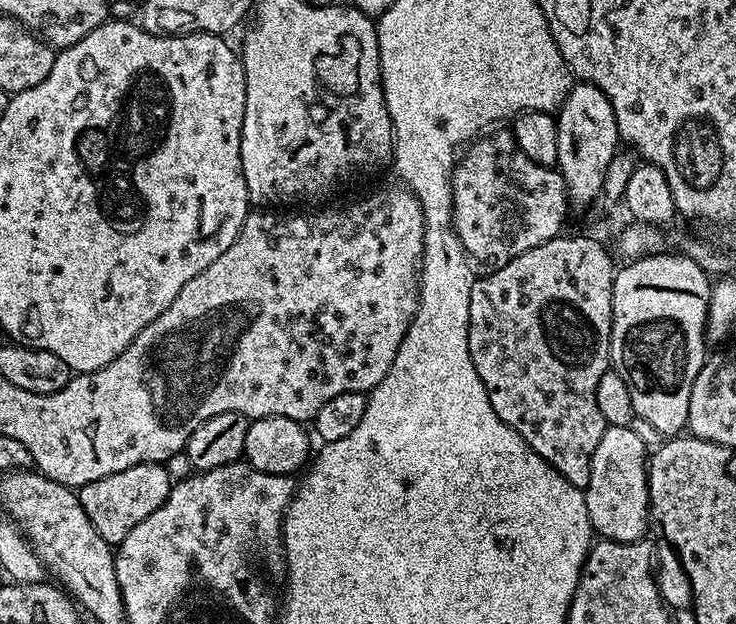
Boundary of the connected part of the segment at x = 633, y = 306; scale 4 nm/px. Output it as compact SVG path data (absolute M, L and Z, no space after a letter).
M653 254L625 263L625 268L621 267L616 273L612 287L610 368L622 374L622 382L630 386L630 402L634 402L636 416L644 419L654 431L661 432L661 437L675 438L688 427L690 390L706 359L704 344L713 281L690 258L679 254L664 255Z

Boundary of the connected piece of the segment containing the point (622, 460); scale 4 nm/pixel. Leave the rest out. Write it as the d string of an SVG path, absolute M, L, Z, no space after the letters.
M608 426L602 434L602 442L598 442L598 450L594 450L590 462L590 482L584 489L586 510L590 514L592 531L597 537L614 542L634 542L645 539L644 531L650 528L648 510L648 461L649 449L644 449L644 440L635 432L635 427Z

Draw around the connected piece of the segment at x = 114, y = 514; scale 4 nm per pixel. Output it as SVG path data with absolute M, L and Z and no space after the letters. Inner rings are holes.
M139 464L130 466L130 470L118 470L118 474L110 474L106 478L98 478L98 482L90 482L78 490L82 508L93 523L94 529L111 546L119 546L122 538L142 522L142 518L150 518L162 502L170 494L174 481L168 474L167 467L159 464Z

